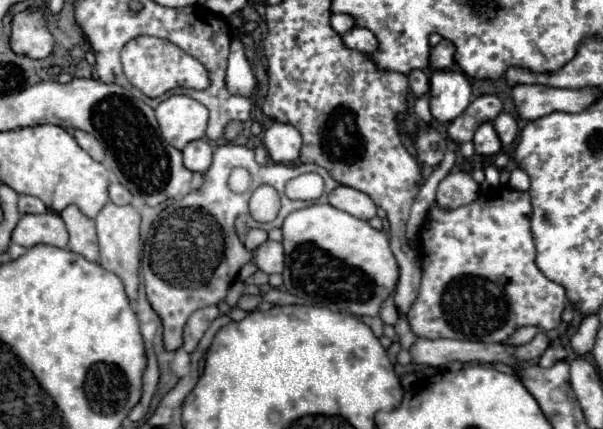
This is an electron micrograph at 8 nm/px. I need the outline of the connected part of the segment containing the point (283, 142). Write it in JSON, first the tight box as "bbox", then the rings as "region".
{"bbox":[264,121,302,163],"region":[[[274,121],[264,133],[264,145],[274,163],[292,163],[300,155],[302,135],[290,123]]]}

